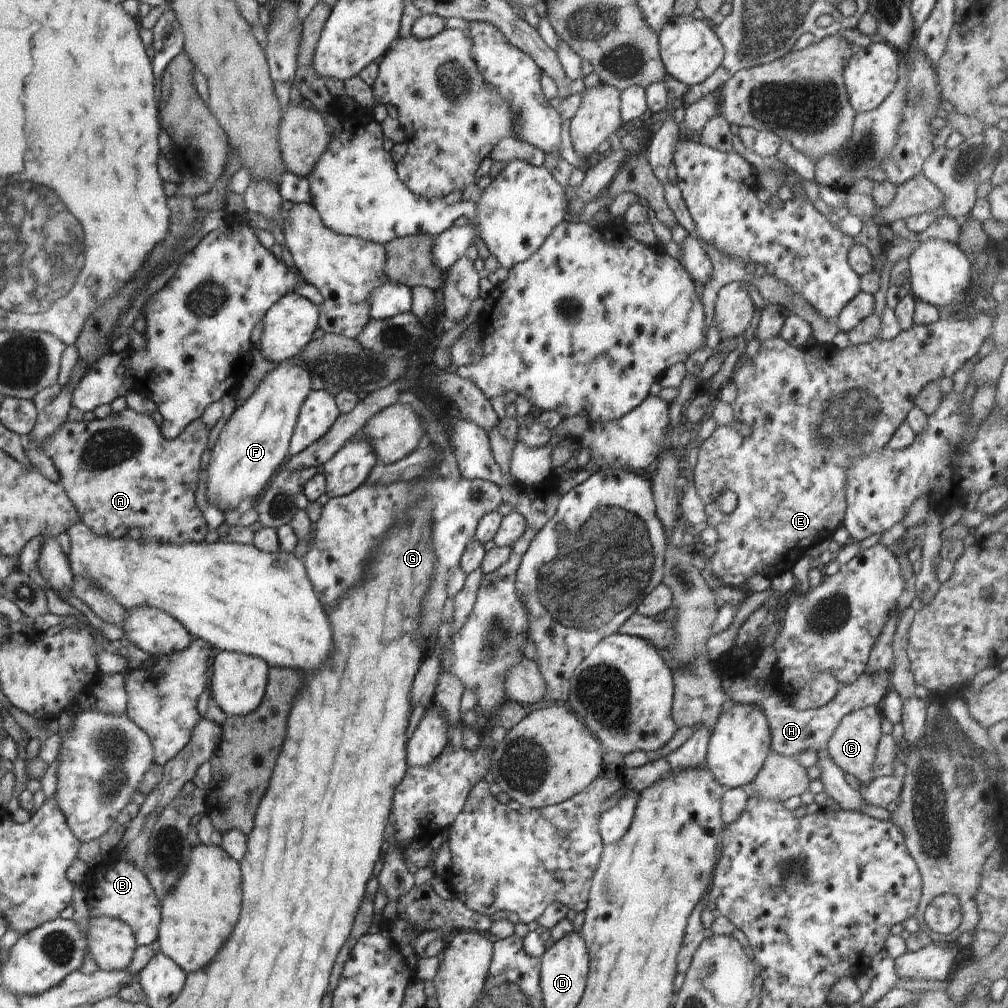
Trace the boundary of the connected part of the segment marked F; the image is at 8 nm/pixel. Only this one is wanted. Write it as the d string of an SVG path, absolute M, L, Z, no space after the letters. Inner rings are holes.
M296 355L273 368L257 389L229 414L228 422L219 434L208 468L206 496L214 507L236 508L244 498L256 501L272 479L272 474L286 460L291 436L312 381L303 360Z

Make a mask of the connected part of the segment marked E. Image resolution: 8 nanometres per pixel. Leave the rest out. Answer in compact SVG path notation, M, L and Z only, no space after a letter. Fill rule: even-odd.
M994 313L988 315L976 315L971 319L957 321L956 319L938 319L929 325L912 325L908 330L900 331L898 336L892 340L876 338L871 342L864 343L864 346L852 346L842 351L837 351L834 344L816 344L804 348L795 347L786 342L782 337L774 337L761 342L759 351L756 356L749 359L743 356L732 375L732 381L737 388L737 396L731 404L734 412L734 418L728 426L722 426L720 423L712 432L711 436L699 444L697 462L693 470L689 470L690 478L693 480L696 492L704 503L707 524L712 526L718 532L718 541L716 542L716 553L708 559L708 567L718 576L723 585L738 586L747 582L749 576L764 575L772 579L780 576L784 572L790 572L794 563L802 556L806 555L806 550L819 540L830 539L832 533L838 526L843 524L845 510L847 509L847 500L845 497L845 488L847 486L847 470L849 462L864 453L876 451L886 446L892 438L896 429L905 421L910 409L915 406L913 399L922 390L922 387L944 377L954 375L957 370L972 356L978 354L980 346L990 336L991 324ZM727 488L735 492L738 497L736 509L725 514L719 510L715 496L719 489Z

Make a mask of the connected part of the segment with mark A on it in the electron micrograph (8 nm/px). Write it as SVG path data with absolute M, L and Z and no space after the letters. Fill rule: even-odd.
M126 407L119 413L111 412L107 417L103 419L94 419L92 421L66 421L49 439L44 442L42 450L48 458L54 461L55 467L58 469L61 479L60 483L63 484L65 491L70 496L70 500L77 507L77 511L81 513L81 521L93 529L98 536L106 536L109 532L116 530L118 526L129 526L134 528L140 526L142 528L141 534L142 541L166 541L167 543L184 544L189 542L204 541L207 534L206 521L198 509L196 502L194 501L194 494L198 488L198 474L200 474L201 463L204 458L202 452L206 450L208 444L210 428L201 422L200 419L192 421L180 434L173 439L166 438L160 430L160 427L156 425L153 417L145 413L138 413L134 409Z

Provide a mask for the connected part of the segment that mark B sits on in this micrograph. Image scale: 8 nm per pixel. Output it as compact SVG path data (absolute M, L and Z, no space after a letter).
M113 850L103 855L102 860L89 869L90 886L86 887L89 918L105 917L123 919L132 925L137 944L150 946L158 936L161 921L161 902L156 896L149 879L132 861L123 858L121 851Z

